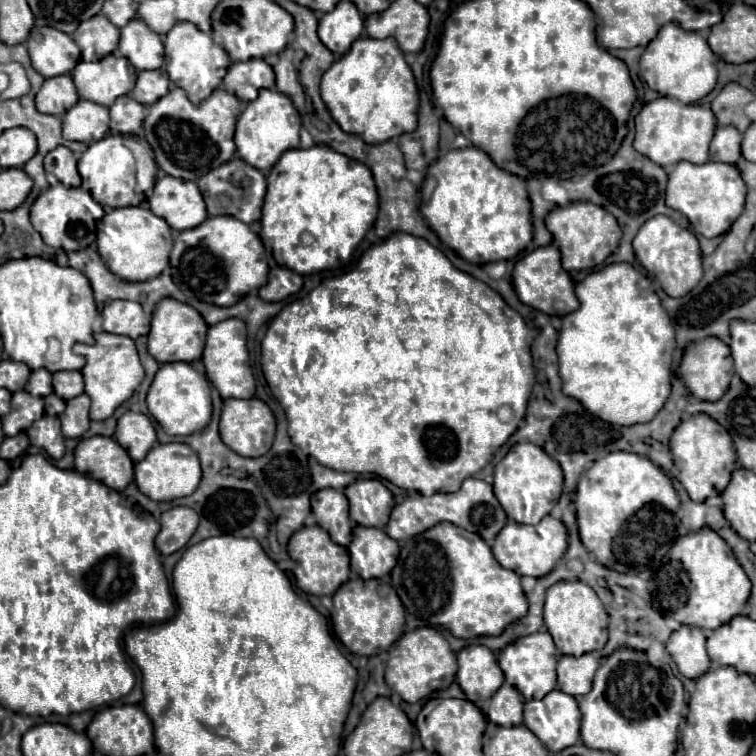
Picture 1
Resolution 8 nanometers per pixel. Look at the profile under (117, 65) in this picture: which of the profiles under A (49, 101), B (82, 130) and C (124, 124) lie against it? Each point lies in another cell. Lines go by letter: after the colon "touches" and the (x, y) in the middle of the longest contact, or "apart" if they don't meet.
A: touches (74, 85)
B: touches (94, 101)
C: touches (119, 97)

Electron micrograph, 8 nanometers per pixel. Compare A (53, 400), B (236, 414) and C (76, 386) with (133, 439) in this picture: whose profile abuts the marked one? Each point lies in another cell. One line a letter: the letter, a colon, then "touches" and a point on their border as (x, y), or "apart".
A: apart
B: apart
C: apart

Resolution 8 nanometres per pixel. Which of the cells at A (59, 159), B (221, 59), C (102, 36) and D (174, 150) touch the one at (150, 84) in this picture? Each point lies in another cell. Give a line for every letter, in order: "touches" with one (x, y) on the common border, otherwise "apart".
A: apart
B: touches (168, 75)
C: apart
D: touches (161, 97)

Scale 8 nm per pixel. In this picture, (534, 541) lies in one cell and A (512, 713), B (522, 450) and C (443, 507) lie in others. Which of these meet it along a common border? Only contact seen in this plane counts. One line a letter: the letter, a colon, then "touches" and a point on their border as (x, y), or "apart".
A: apart
B: touches (527, 523)
C: touches (498, 532)

